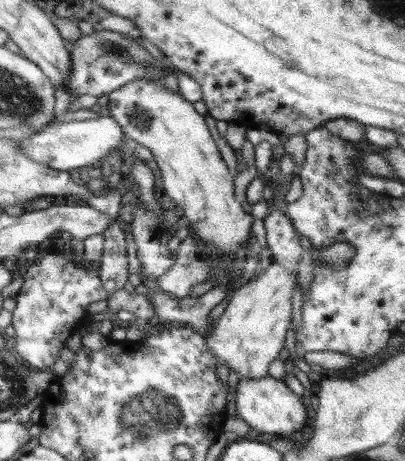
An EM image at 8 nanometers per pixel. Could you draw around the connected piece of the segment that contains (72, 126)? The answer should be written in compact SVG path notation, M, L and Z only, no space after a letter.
M103 114L97 119L83 121L67 121L59 124L50 123L38 133L28 138L16 140L20 149L35 162L41 162L57 171L72 169L95 164L107 156L110 150L121 148L127 136L117 121L109 114Z

